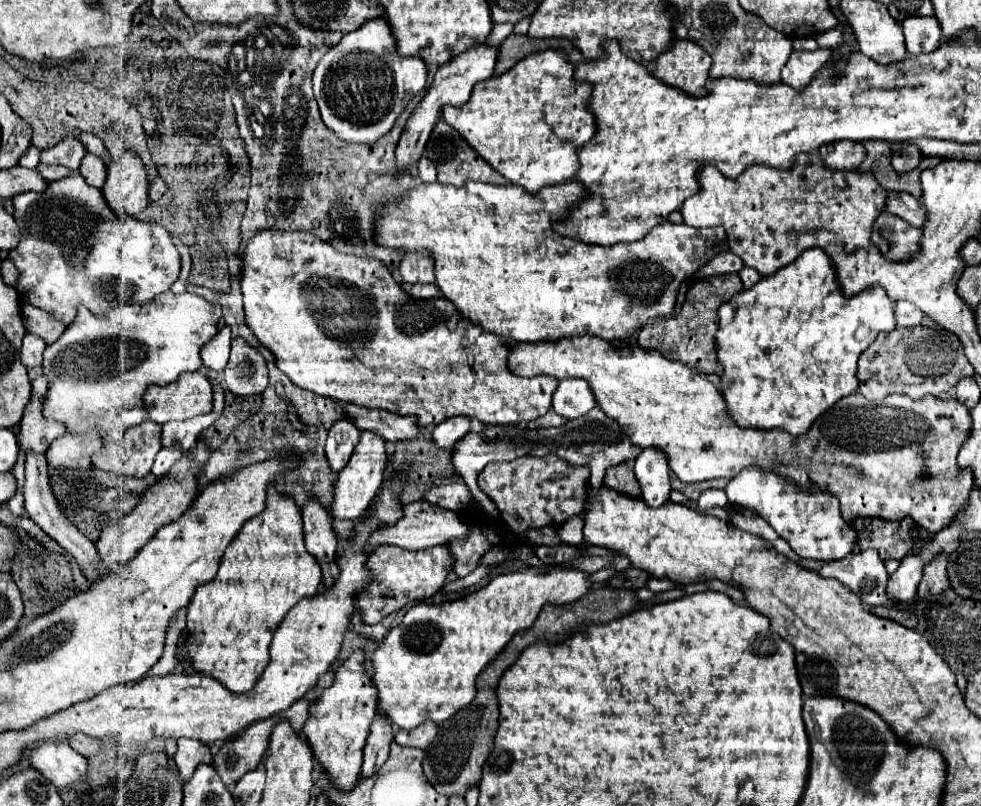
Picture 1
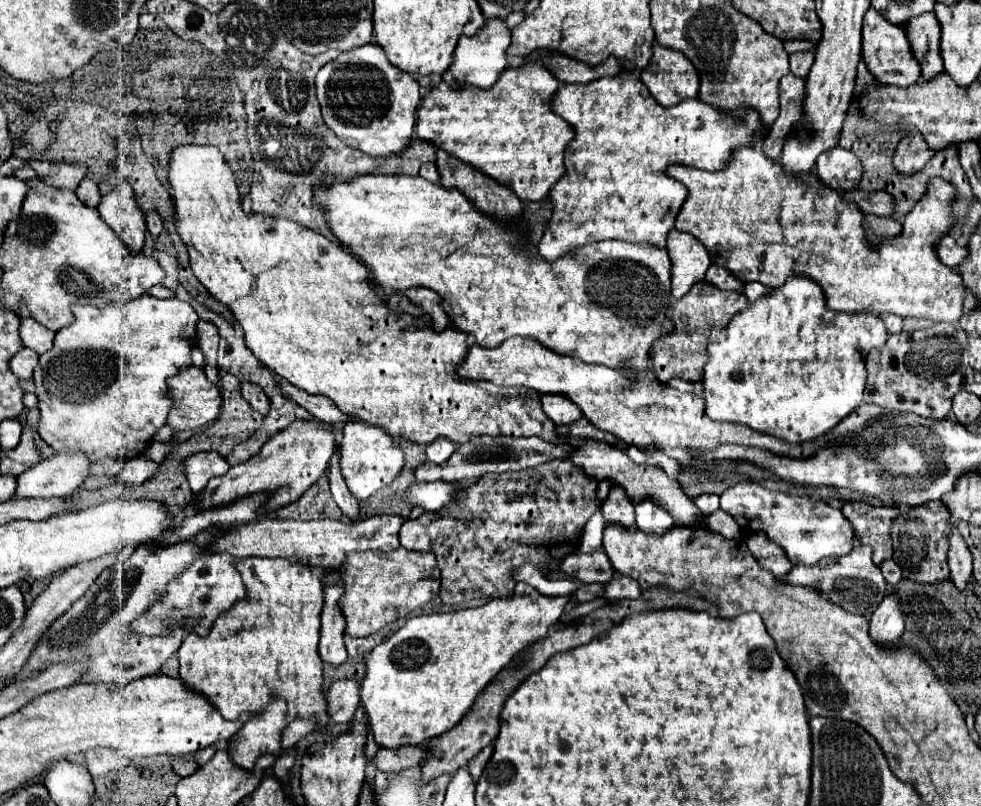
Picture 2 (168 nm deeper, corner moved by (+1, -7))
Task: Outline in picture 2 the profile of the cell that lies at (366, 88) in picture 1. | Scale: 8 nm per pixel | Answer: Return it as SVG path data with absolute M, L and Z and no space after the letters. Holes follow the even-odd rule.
M364 44L354 50L342 52L338 58L324 64L316 76L316 96L322 108L324 124L350 148L356 148L370 156L388 156L394 152L400 152L408 146L408 140L412 136L414 124L416 124L416 110L422 102L420 86L418 82L400 68L394 68L386 52L378 44Z

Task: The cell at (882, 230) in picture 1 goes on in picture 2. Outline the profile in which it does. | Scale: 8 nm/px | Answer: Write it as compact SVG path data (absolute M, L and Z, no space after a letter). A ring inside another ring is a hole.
M866 216L864 230L866 230L868 240L890 240L890 238L896 238L902 234L902 224L892 218Z

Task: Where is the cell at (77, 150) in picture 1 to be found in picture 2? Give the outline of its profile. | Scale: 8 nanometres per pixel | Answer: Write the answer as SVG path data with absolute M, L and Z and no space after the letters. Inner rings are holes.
M28 162L36 174L50 186L76 190L80 180L86 176L84 164L68 164L68 162Z

